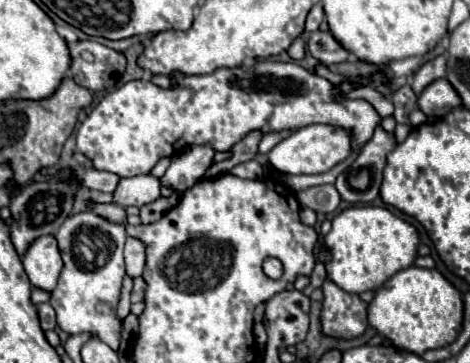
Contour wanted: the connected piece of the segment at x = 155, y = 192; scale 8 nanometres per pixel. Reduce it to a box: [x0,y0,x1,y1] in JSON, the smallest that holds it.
[115,175,161,207]

